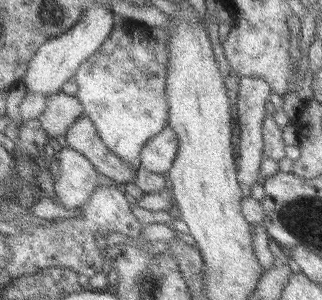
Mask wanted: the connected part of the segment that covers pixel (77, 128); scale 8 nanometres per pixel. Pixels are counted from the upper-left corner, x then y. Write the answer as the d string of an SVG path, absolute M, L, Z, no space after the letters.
M83 116L74 119L74 123L64 131L63 136L66 146L82 154L94 166L96 172L104 174L121 185L134 181L136 169L124 164L102 144L90 120Z

